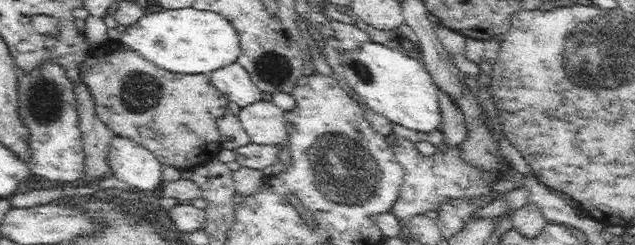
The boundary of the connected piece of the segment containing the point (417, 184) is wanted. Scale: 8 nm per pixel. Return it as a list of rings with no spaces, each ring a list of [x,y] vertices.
[[[394,123],[394,132],[392,133],[396,138],[396,144],[394,144],[392,149],[405,173],[404,189],[398,203],[392,210],[392,213],[400,222],[405,220],[407,223],[414,216],[434,211],[439,208],[442,201],[450,200],[450,198],[462,198],[464,196],[474,198],[474,196],[490,192],[490,188],[492,188],[490,183],[482,181],[480,173],[462,163],[459,157],[459,148],[458,150],[453,150],[452,148],[446,154],[439,154],[438,151],[435,155],[429,157],[423,156],[418,152],[416,144],[422,142],[422,140],[426,140],[439,147],[439,144],[442,142],[442,135],[439,130],[430,132],[430,134],[424,134]]]

